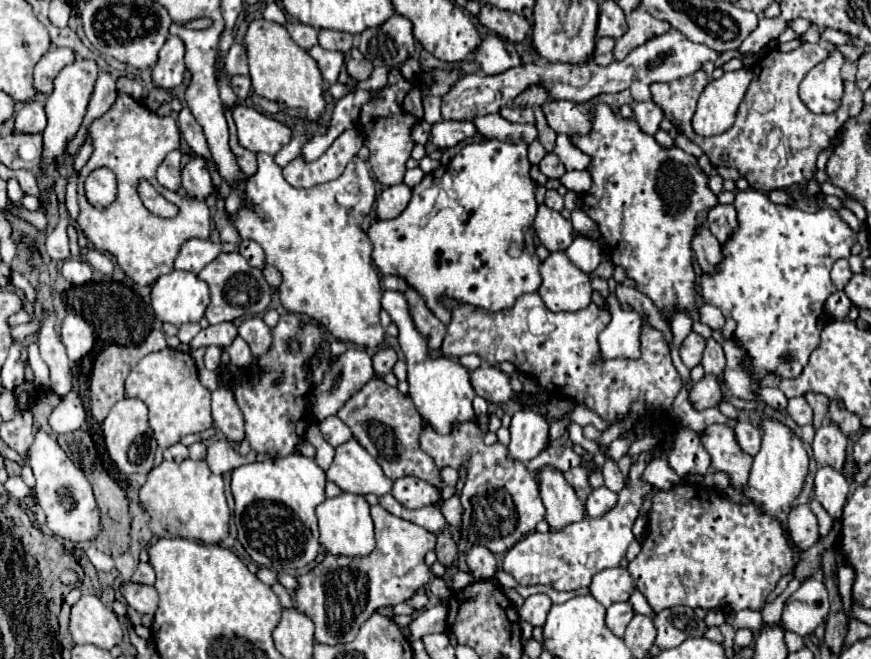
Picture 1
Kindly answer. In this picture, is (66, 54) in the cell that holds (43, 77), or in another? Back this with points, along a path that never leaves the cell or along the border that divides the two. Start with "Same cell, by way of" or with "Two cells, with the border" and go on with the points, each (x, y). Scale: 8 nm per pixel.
Same cell, by way of (52, 63)

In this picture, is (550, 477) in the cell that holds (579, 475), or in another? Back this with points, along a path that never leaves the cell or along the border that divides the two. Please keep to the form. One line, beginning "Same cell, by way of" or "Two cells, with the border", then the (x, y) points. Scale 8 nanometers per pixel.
Two cells, with the border (564, 473), (566, 481), (568, 481), (568, 483), (570, 483), (570, 485), (574, 487), (574, 491), (576, 491), (578, 497), (584, 502)

